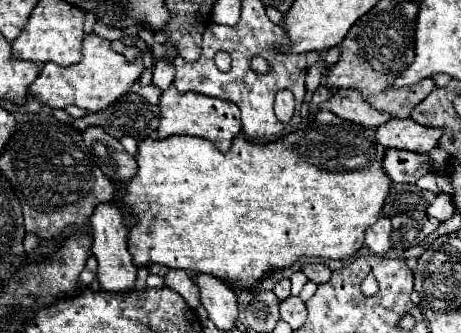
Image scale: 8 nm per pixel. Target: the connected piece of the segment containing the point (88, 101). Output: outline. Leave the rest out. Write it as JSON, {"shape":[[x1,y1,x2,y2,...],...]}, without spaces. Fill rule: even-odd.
{"shape":[[88,33,84,37,82,61,76,65,70,65,70,67,44,63,38,79,32,85,32,97,54,109,78,105,88,111,100,111,100,109,106,109,108,105,112,105,124,93,128,93,132,83,142,75,142,71,144,71,144,65,142,65,140,57,134,63,130,63,130,61,126,61,124,55,116,53,110,47,110,41,98,37,96,33]]}

